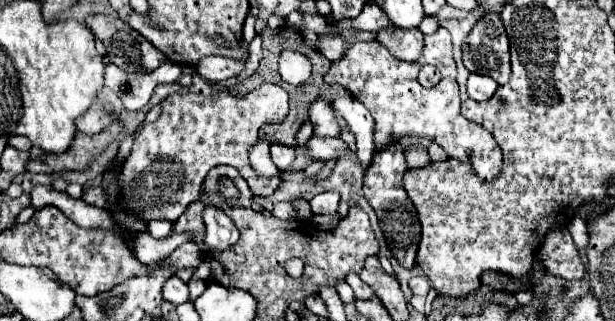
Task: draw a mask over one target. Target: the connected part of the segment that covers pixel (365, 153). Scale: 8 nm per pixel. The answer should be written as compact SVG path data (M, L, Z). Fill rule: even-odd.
M353 96L337 98L333 102L333 108L345 118L345 122L349 124L349 130L355 134L355 138L357 138L357 158L359 158L363 170L367 170L369 162L375 154L373 118L371 118L369 110L361 102L355 102Z

